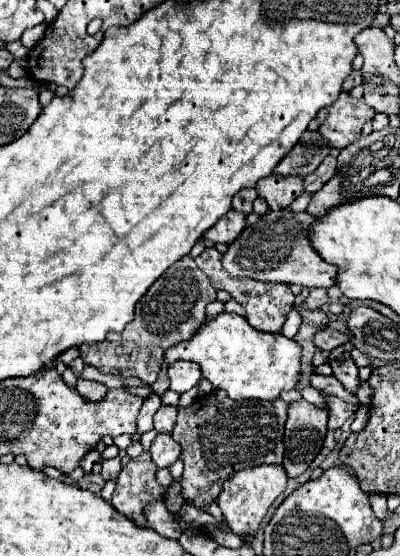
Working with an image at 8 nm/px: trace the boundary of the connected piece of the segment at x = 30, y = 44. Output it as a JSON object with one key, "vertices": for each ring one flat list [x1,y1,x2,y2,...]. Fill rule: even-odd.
{"vertices":[[44,21,42,24,27,29,20,39,22,44,27,47,27,49,31,50,44,37,46,28,47,24]]}

